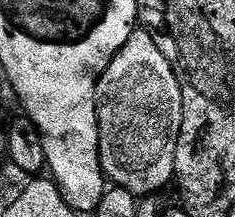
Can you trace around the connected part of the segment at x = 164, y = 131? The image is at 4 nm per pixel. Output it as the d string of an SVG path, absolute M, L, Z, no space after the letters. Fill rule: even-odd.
M136 30L128 38L128 42L124 42L124 46L116 54L116 58L112 58L112 62L108 66L108 70L104 70L104 74L98 80L98 153L100 154L100 162L102 163L102 171L111 185L123 188L131 192L136 198L146 198L151 194L158 194L166 183L175 179L174 163L176 162L176 146L178 139L182 133L182 91L180 90L180 82L176 78L176 74L172 70L172 66L168 62L168 58L164 58L164 54L160 54L160 46L156 46L156 42L151 38L149 32L145 30Z

